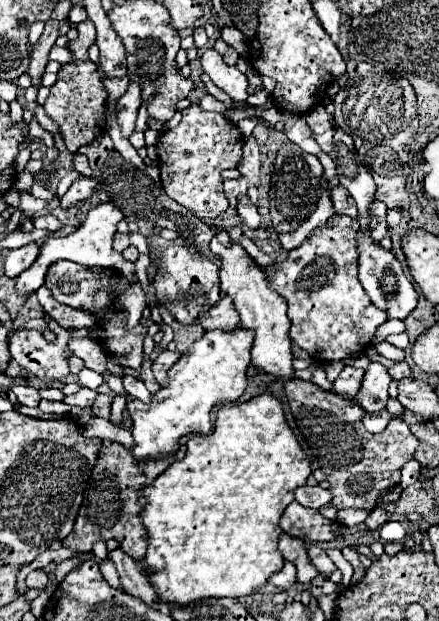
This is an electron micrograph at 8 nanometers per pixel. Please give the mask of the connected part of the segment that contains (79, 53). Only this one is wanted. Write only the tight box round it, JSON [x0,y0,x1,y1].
[44,20,106,154]

